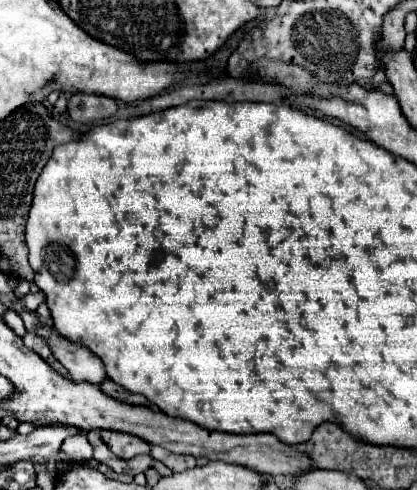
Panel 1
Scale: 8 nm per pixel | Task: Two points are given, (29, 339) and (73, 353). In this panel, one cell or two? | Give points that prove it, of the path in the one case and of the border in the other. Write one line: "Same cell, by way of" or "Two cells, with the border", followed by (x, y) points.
Two cells, with the border (35, 333), (35, 335), (41, 336), (46, 340), (54, 358), (66, 368), (69, 372), (69, 377)

